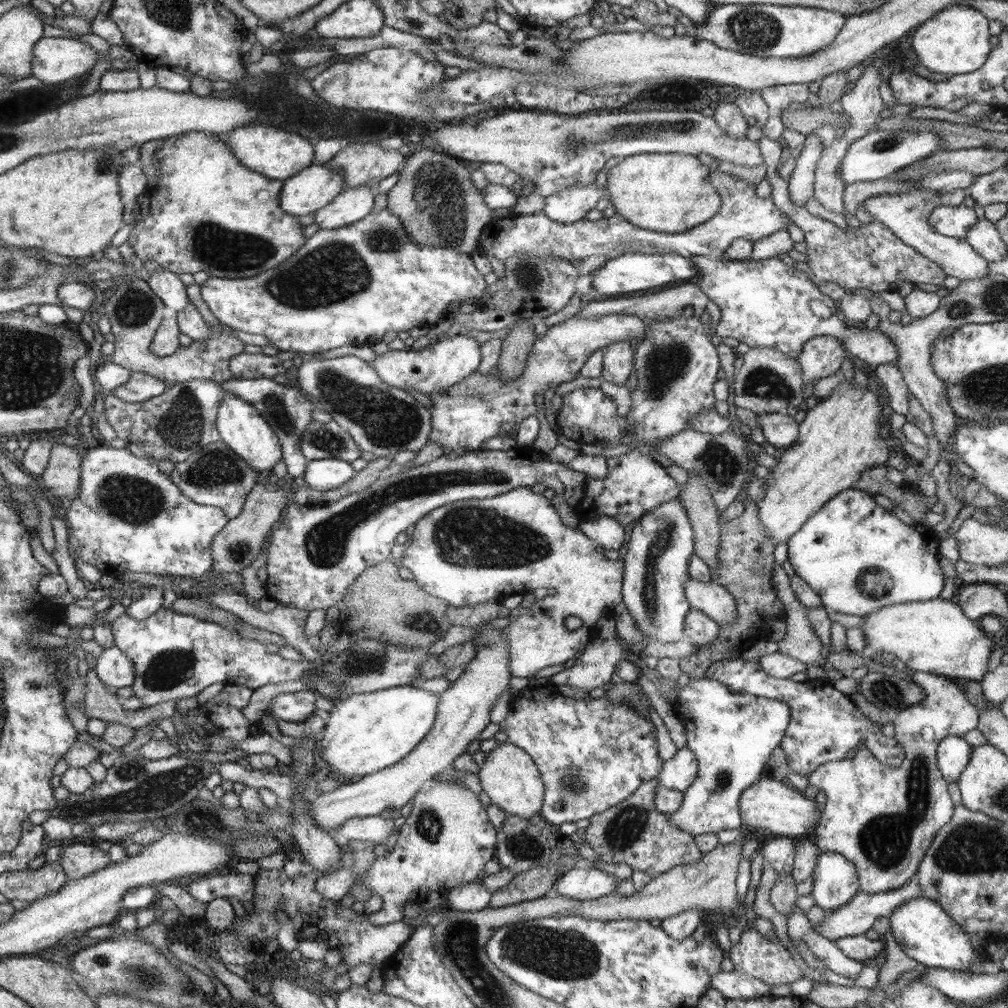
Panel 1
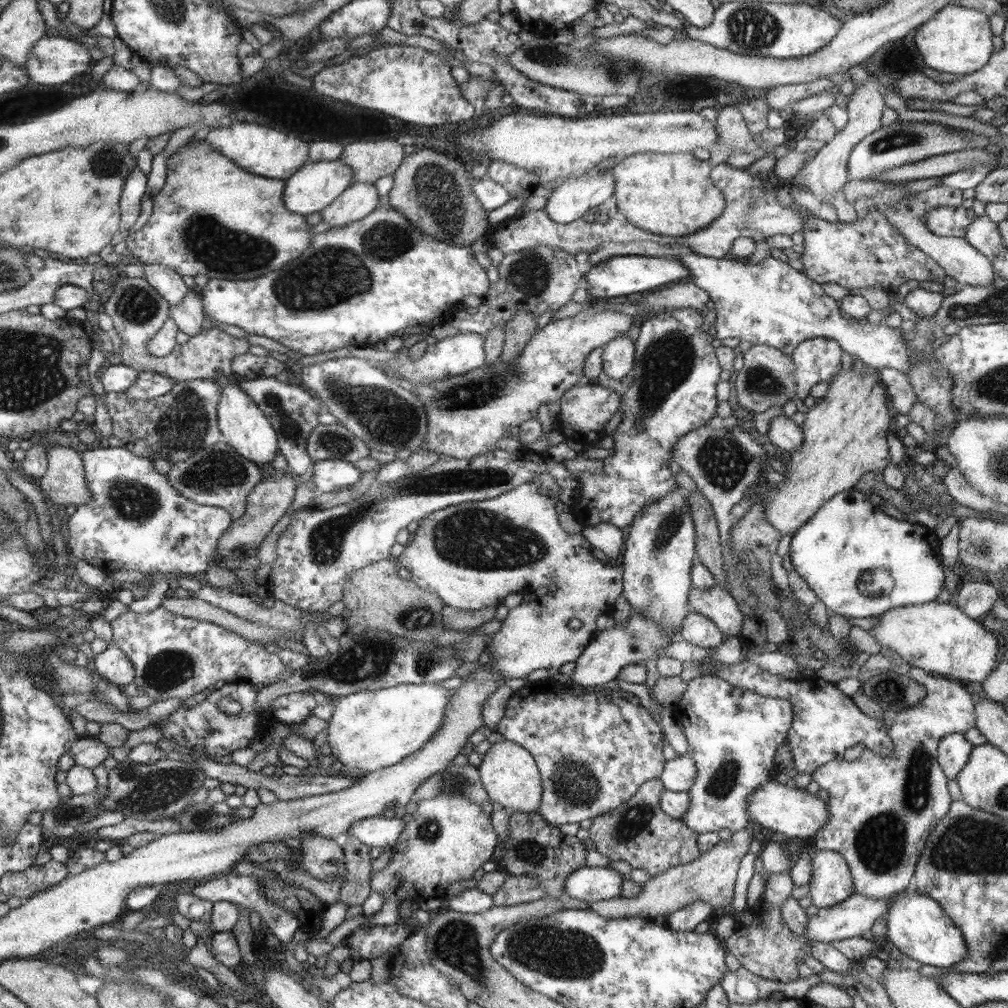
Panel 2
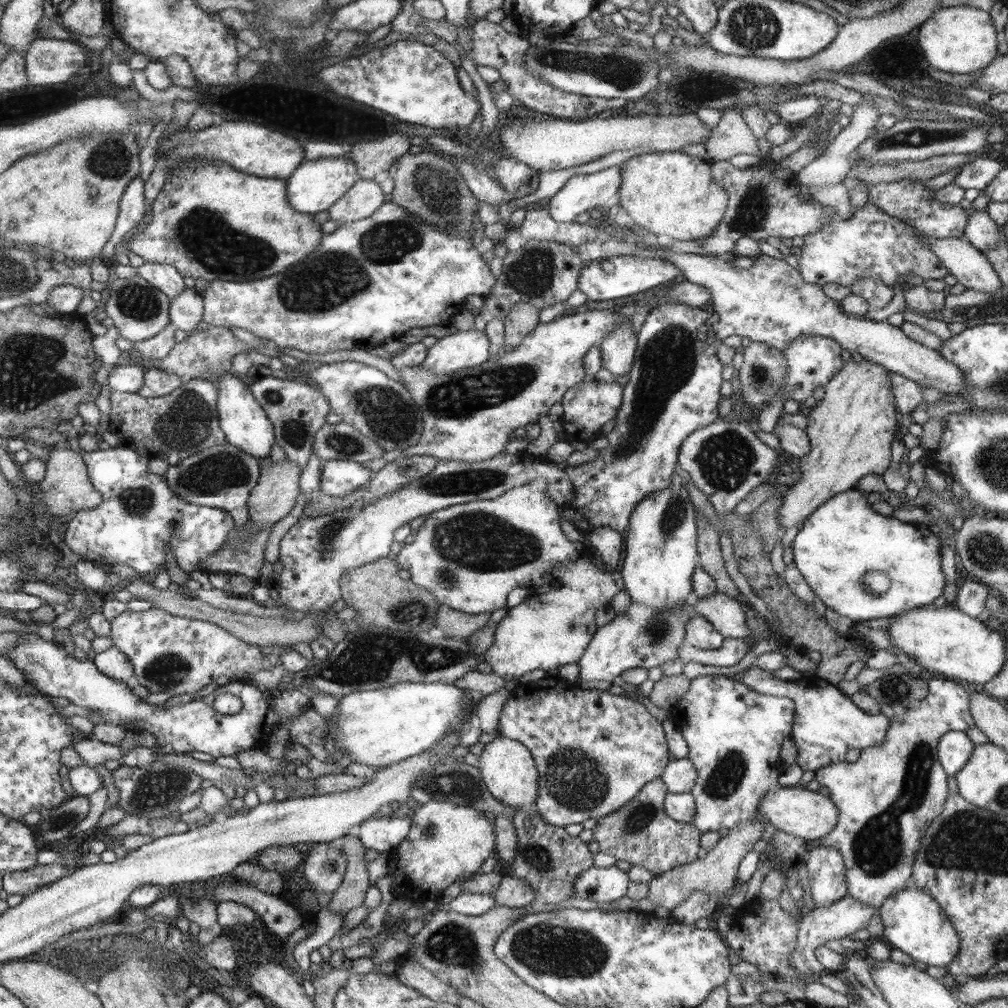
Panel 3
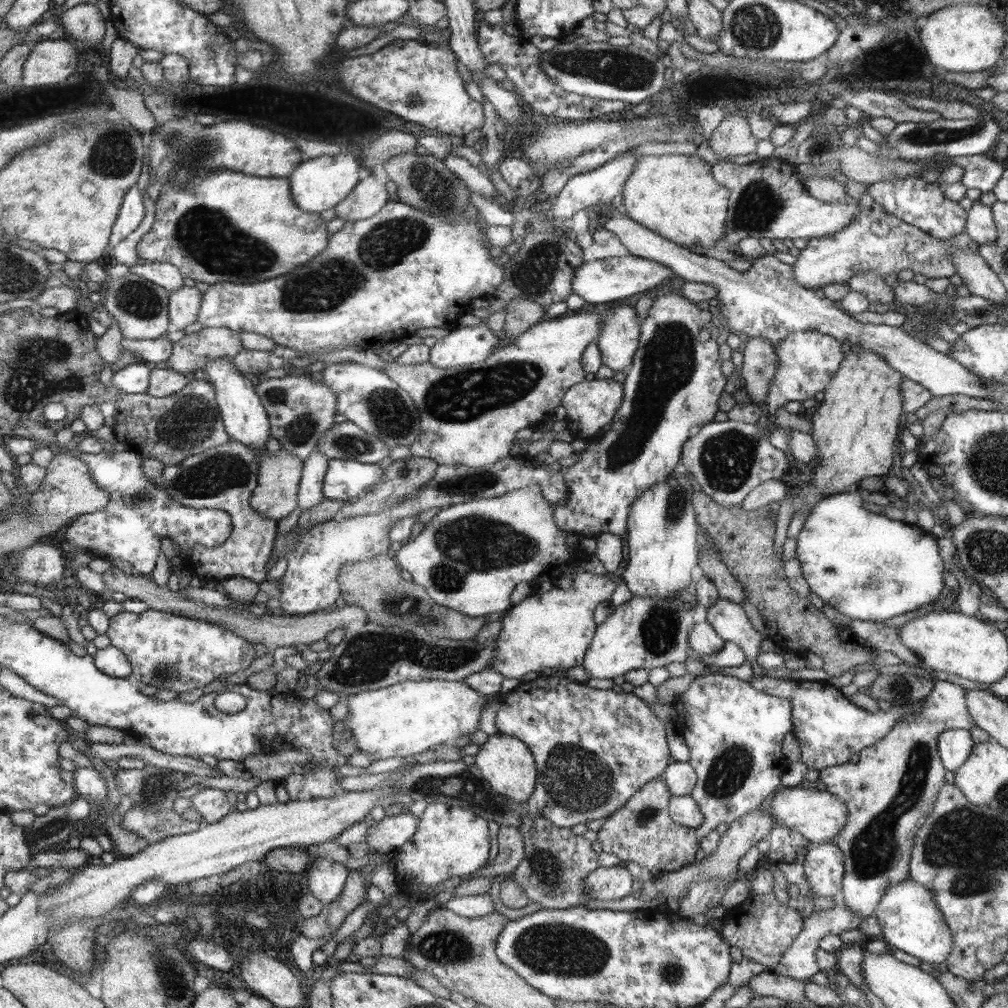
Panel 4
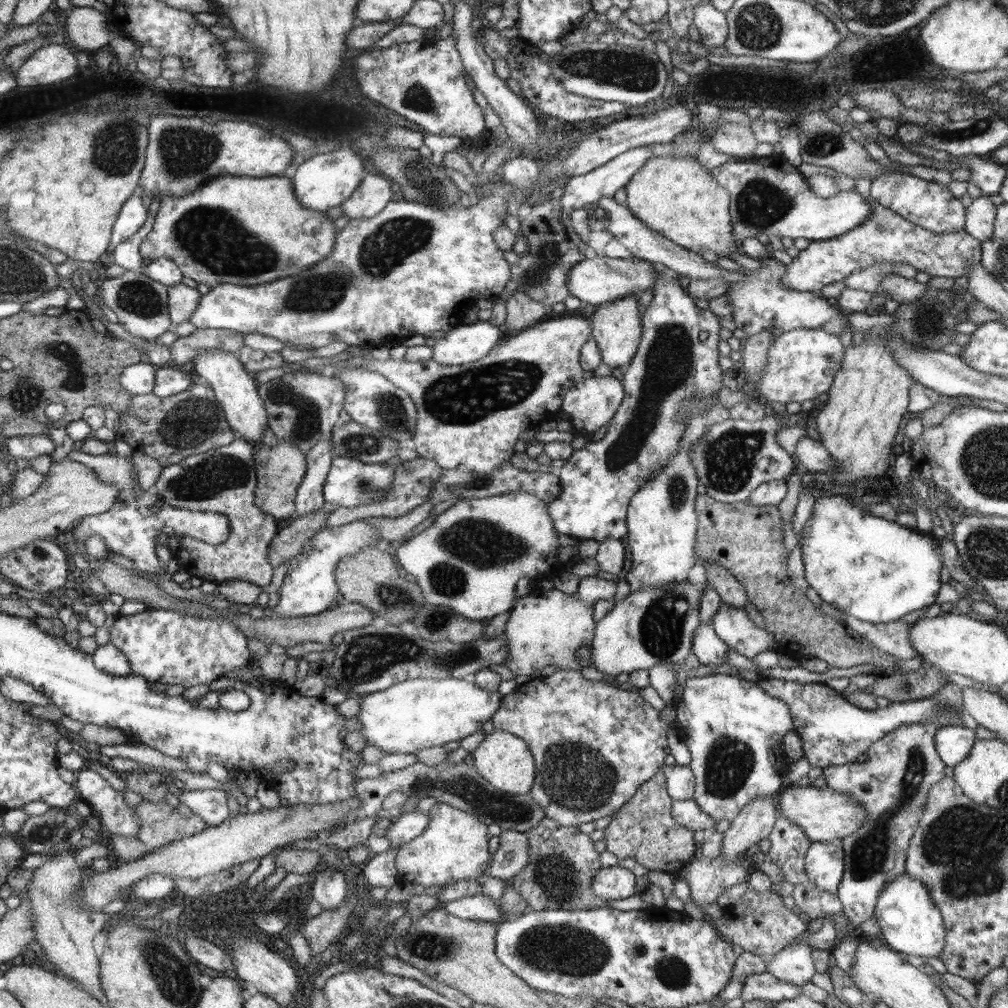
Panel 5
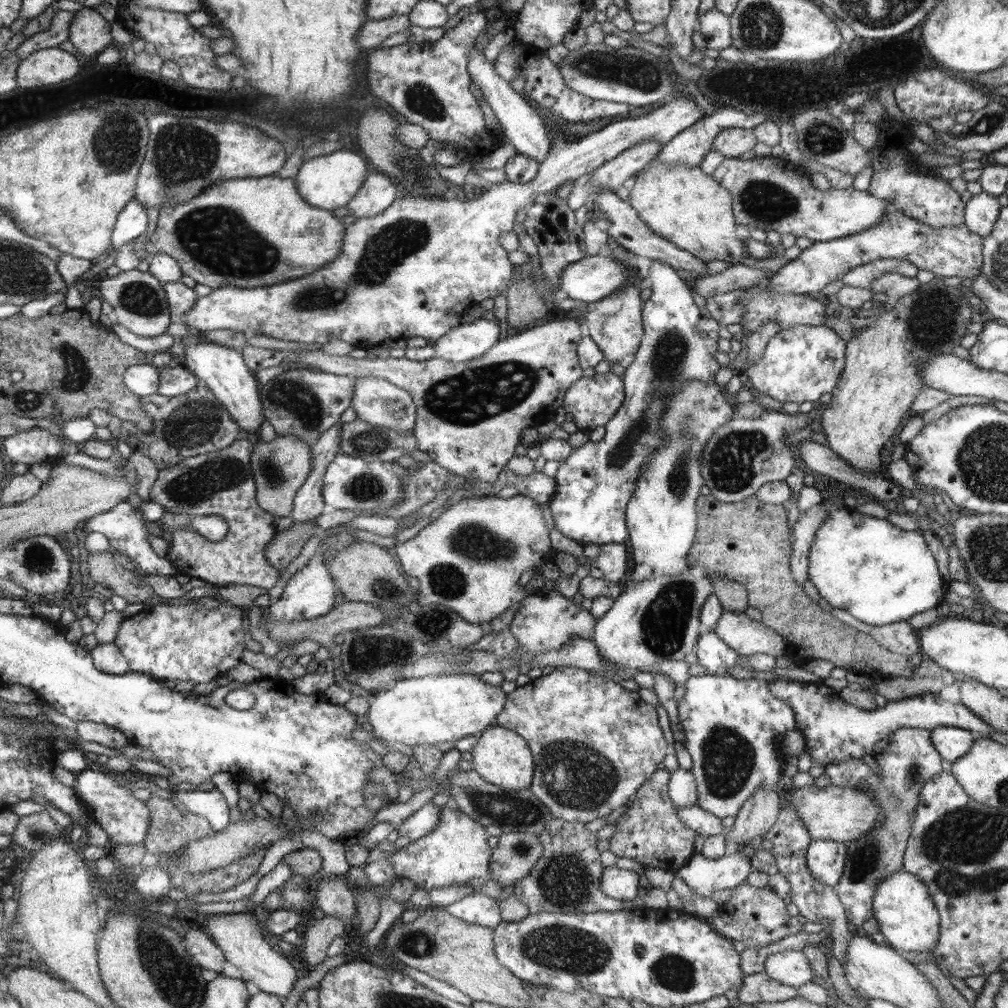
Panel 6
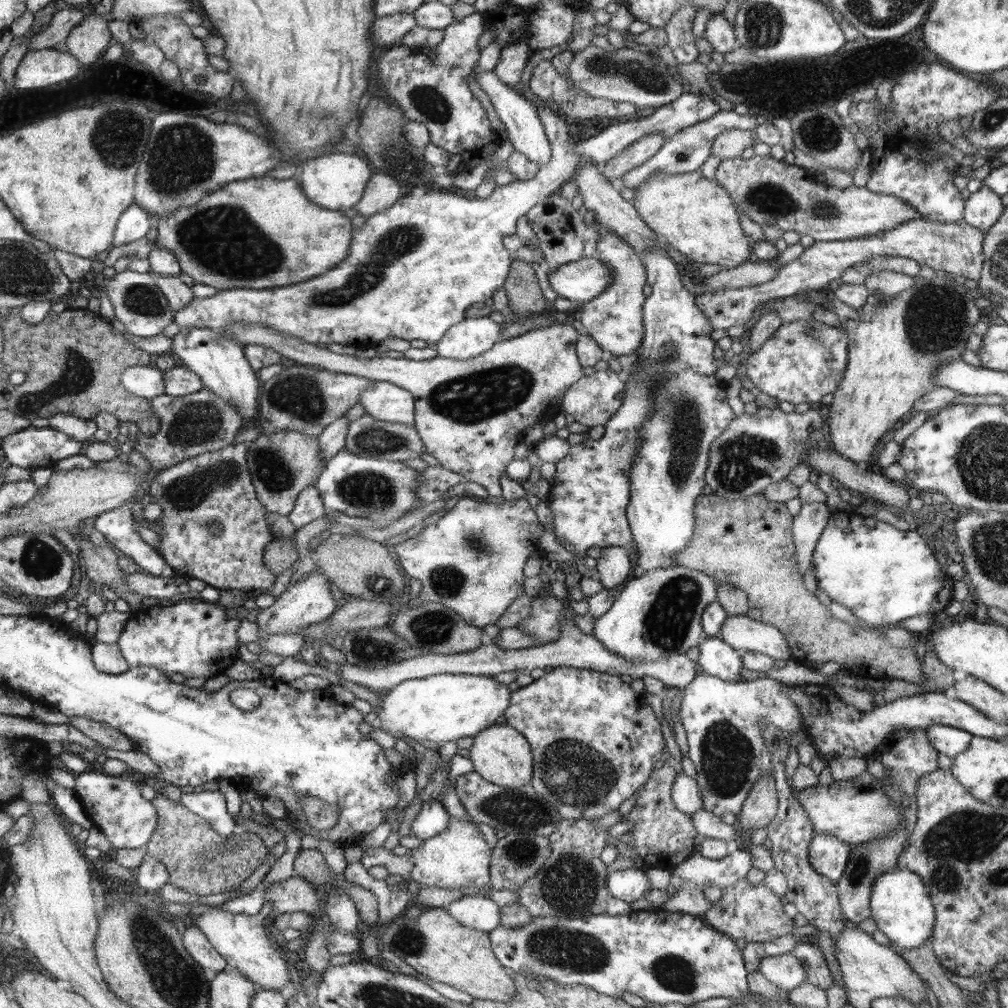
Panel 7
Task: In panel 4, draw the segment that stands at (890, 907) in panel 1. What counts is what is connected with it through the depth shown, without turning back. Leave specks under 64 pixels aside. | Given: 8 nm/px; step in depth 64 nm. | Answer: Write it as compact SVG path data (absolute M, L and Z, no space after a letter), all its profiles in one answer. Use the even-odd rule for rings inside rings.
M840 902L834 909L812 913L809 918L803 920L803 930L798 934L791 948L788 948L781 955L779 964L771 972L788 976L788 978L810 980L814 974L818 974L821 971L815 958L816 950L819 949L819 939L826 935L826 933L834 933L840 936L841 931L858 929L861 920Z

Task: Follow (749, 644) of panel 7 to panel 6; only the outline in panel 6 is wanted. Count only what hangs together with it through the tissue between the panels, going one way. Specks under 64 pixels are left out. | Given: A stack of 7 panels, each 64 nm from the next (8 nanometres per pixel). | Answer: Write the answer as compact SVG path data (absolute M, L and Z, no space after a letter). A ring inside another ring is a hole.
M724 610L713 631L740 656L758 653L776 657L784 655L784 637L766 627L764 622L752 620L745 612Z

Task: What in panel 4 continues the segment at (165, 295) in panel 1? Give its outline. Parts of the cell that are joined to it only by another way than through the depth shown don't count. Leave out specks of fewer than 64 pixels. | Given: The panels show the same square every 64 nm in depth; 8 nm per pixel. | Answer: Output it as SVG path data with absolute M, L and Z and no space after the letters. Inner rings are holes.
M148 262L132 266L129 270L167 289L169 293L184 286L184 277L178 267L168 262Z

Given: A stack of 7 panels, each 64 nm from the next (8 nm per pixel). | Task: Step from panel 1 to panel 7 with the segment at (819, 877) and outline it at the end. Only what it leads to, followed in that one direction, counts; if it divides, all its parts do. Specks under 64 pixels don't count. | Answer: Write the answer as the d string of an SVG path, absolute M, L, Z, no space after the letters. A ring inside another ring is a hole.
M818 833L811 840L808 858L822 876L837 884L846 874L851 860L852 845L836 836Z

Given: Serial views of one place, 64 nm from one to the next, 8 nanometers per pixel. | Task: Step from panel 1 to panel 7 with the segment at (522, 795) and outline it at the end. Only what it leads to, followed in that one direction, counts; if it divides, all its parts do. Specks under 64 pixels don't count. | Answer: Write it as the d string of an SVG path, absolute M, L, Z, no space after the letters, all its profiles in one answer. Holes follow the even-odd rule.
M508 724L495 725L480 731L478 735L473 736L473 739L474 743L469 748L469 757L482 778L504 788L518 788L530 784L534 778L535 760L531 744L523 733Z

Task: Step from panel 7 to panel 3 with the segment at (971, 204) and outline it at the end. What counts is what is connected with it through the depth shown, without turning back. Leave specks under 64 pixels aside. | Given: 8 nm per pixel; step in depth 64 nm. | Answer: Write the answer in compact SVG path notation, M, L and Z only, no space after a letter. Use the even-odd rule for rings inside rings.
M970 210L964 238L978 250L994 249L1004 236L1000 227L990 218L987 210Z

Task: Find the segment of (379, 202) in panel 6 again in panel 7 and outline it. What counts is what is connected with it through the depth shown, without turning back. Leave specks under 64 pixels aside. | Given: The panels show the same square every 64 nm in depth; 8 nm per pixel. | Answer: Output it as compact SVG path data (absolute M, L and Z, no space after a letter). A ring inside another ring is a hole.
M376 172L371 176L370 182L364 191L363 199L355 206L358 214L368 218L369 216L386 211L394 207L402 198L400 187L402 183L396 177L389 174Z

